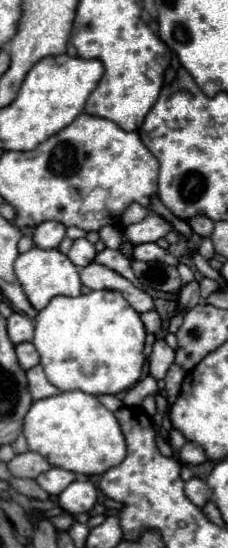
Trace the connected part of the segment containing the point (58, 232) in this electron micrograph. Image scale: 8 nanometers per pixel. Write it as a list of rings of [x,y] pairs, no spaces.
[[[40,223],[40,227],[34,229],[32,239],[40,249],[56,249],[66,235],[66,227],[62,223]]]

